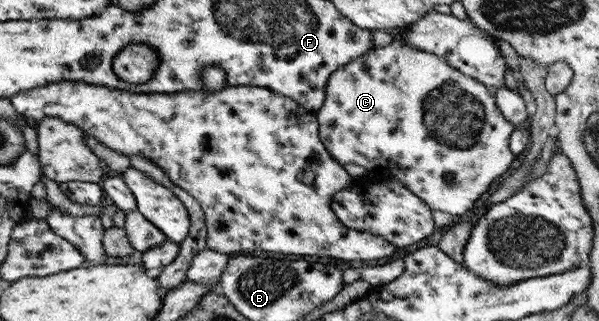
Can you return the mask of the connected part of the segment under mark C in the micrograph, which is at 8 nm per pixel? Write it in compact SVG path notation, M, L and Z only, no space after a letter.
M394 38L387 46L369 49L361 57L355 58L348 64L336 68L327 79L324 86L324 101L314 113L315 120L318 122L318 137L323 143L329 156L343 166L344 164L358 164L371 175L379 175L392 178L407 187L411 194L415 194L425 202L430 209L441 210L452 216L460 215L473 206L473 202L489 190L491 182L497 180L503 172L509 170L513 162L514 154L509 150L508 140L514 131L514 126L502 117L497 105L495 104L493 89L477 82L474 78L464 76L461 72L454 70L440 57L429 52L421 52L416 48L407 46L400 40Z

